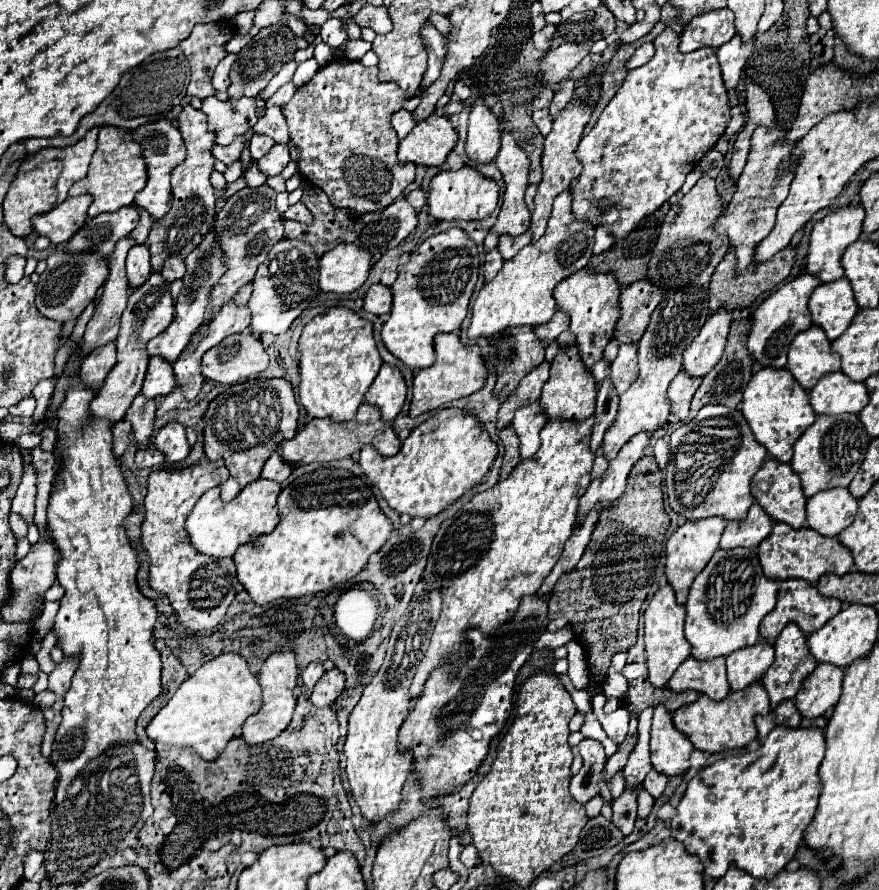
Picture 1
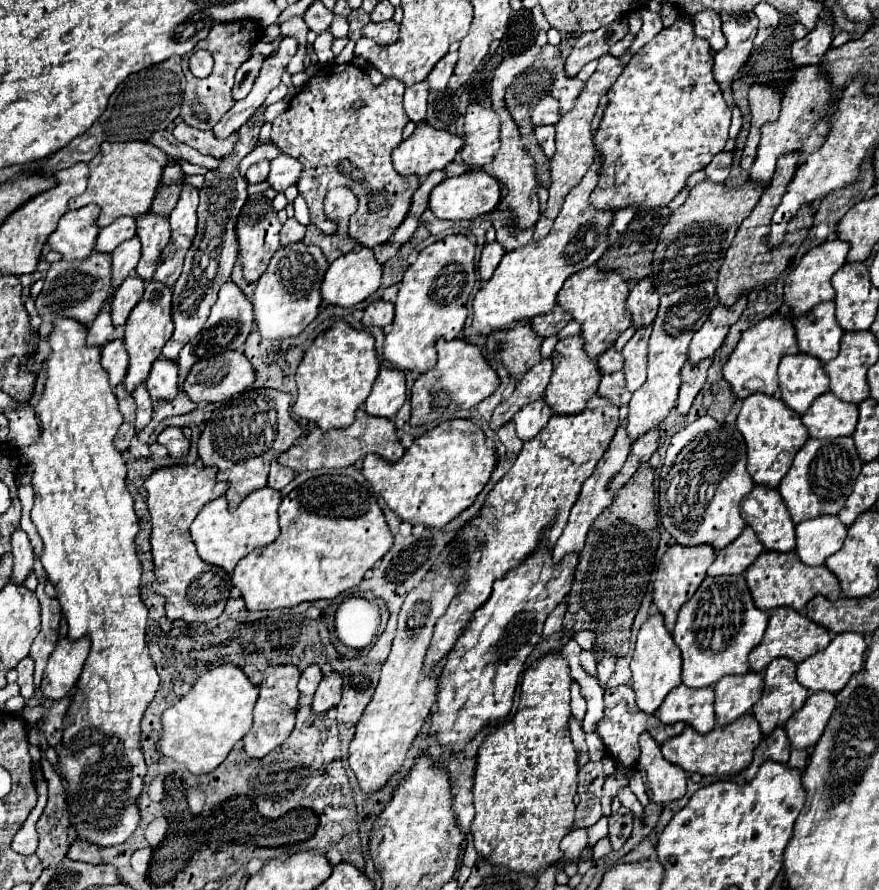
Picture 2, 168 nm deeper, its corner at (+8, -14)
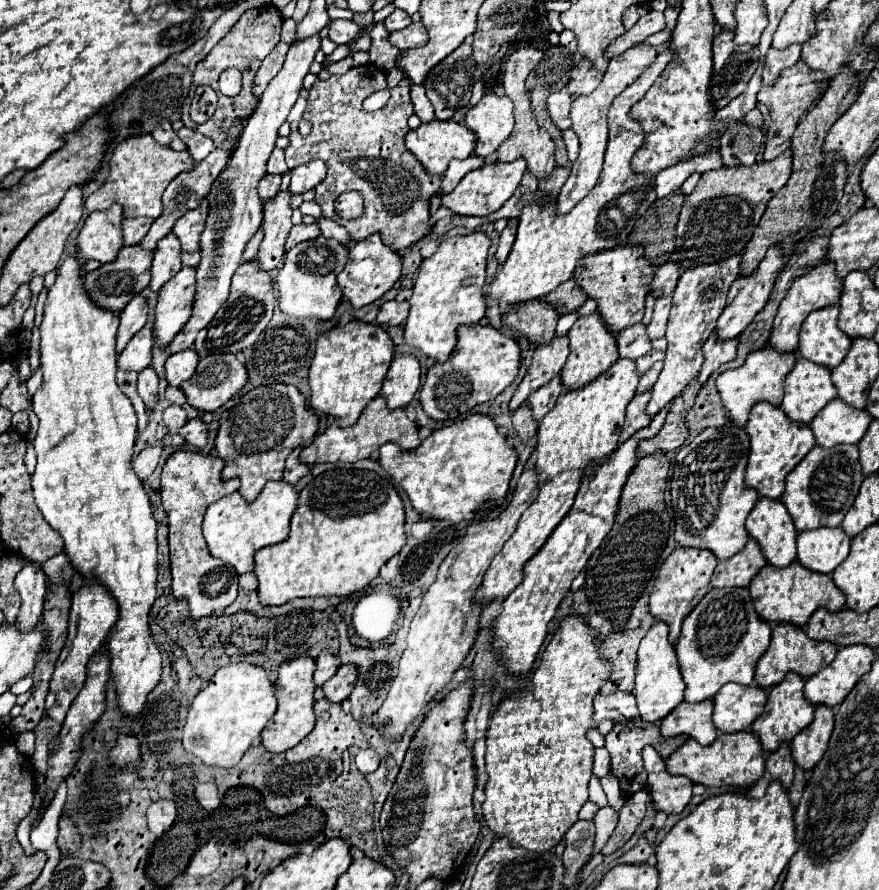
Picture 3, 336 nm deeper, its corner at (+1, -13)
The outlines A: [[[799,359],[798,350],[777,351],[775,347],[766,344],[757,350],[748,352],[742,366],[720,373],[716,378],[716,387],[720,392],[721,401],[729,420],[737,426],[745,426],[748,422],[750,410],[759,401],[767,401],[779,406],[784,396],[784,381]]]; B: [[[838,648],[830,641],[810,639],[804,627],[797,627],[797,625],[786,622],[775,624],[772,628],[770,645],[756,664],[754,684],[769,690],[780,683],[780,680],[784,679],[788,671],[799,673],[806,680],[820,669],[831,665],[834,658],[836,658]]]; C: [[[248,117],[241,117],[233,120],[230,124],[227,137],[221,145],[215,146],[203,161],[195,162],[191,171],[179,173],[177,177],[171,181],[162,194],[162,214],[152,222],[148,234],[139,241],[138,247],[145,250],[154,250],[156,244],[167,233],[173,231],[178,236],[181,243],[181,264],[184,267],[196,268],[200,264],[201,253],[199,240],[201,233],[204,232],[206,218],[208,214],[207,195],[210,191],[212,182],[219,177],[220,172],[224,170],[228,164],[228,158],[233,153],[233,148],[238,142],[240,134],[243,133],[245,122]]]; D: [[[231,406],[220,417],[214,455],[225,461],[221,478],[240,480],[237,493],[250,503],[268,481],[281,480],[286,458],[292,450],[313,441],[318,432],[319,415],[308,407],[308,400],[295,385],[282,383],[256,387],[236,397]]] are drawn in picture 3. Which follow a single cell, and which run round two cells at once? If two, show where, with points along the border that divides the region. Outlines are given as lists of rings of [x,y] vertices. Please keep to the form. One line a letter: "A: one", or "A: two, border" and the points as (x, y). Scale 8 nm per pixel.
A: one
B: one
C: two, border (205, 199), (197, 206), (184, 212), (173, 223), (171, 230)
D: one

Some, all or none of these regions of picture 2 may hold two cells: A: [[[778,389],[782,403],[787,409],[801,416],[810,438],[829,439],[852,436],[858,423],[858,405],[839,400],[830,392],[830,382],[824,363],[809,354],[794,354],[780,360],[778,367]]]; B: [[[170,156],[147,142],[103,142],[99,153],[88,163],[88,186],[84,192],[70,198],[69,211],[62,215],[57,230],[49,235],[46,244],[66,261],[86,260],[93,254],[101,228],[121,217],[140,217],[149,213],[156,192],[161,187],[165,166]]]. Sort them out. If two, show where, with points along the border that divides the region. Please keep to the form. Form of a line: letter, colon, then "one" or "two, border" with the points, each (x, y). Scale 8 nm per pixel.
A: two, border (829, 392), (822, 393), (801, 417)
B: two, border (70, 209), (95, 203), (100, 209), (96, 219), (96, 224), (100, 228)

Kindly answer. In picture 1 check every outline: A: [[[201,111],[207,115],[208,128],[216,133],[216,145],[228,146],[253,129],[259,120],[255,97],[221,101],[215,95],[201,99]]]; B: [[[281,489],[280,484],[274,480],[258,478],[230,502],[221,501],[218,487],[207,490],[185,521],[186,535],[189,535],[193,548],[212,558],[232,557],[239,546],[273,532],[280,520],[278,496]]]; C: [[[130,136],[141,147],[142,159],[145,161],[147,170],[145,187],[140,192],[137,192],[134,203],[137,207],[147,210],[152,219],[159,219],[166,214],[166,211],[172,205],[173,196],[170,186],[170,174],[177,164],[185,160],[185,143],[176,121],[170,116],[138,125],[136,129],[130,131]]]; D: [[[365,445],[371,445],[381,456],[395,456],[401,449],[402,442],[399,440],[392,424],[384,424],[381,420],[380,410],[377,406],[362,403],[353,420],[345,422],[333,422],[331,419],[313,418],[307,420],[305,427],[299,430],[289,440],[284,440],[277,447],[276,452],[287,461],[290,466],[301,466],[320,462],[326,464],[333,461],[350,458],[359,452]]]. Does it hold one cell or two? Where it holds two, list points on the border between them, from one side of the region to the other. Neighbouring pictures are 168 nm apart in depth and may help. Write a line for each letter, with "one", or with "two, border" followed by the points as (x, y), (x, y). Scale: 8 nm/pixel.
A: one
B: one
C: one
D: one

